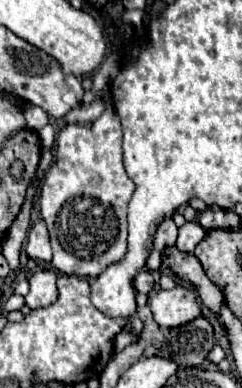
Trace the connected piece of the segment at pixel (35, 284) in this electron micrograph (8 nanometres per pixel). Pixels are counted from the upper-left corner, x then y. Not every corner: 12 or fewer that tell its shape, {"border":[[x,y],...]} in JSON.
{"border":[[53,270],[29,276],[29,308],[43,308],[57,300]]}

